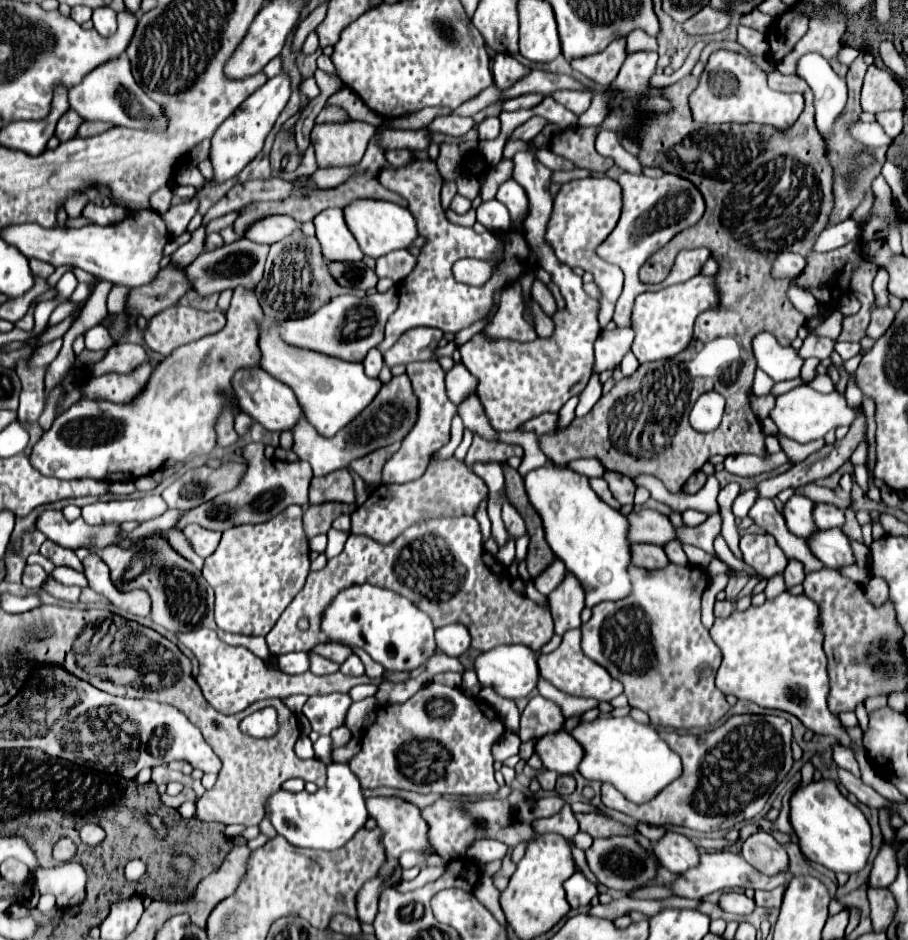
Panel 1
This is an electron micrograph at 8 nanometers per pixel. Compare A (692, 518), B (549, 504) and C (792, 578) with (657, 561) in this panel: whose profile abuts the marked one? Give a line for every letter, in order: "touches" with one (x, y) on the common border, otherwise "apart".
A: apart
B: touches (630, 553)
C: apart

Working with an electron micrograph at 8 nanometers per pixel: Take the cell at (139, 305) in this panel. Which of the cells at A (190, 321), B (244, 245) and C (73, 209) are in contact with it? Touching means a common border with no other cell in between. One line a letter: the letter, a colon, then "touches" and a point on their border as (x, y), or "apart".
A: touches (163, 310)
B: touches (187, 279)
C: apart

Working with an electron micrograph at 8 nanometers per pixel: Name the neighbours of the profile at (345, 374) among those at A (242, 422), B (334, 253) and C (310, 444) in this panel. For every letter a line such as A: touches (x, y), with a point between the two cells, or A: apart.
A: apart
B: apart
C: touches (344, 425)

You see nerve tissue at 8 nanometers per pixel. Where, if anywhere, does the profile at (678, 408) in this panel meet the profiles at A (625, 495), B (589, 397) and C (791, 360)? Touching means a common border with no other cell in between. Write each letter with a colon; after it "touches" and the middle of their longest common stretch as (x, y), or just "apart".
A: touches (620, 473)
B: touches (591, 408)
C: touches (754, 355)

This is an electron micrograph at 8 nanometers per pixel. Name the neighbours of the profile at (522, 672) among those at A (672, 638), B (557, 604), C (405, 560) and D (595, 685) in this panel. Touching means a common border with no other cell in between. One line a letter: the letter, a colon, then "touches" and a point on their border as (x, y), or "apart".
A: apart
B: apart
C: touches (512, 643)
D: touches (537, 664)

